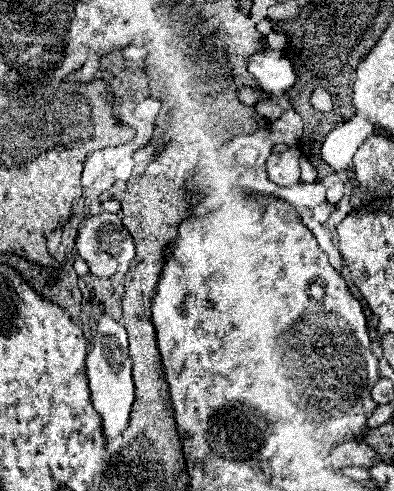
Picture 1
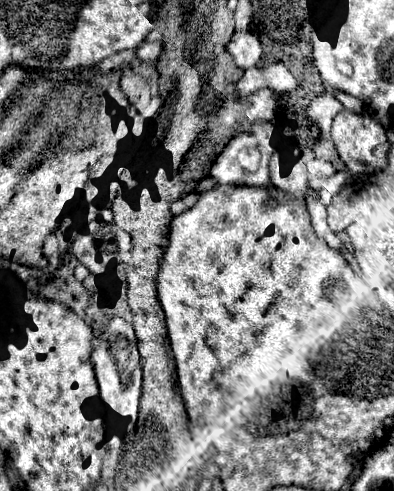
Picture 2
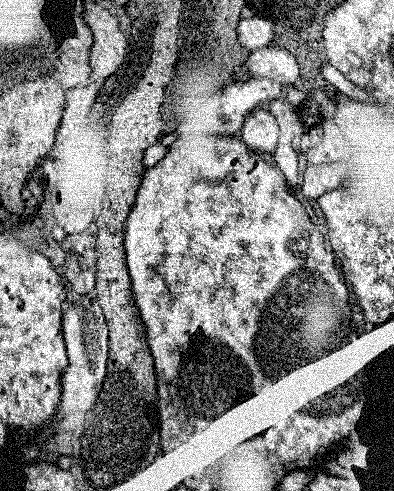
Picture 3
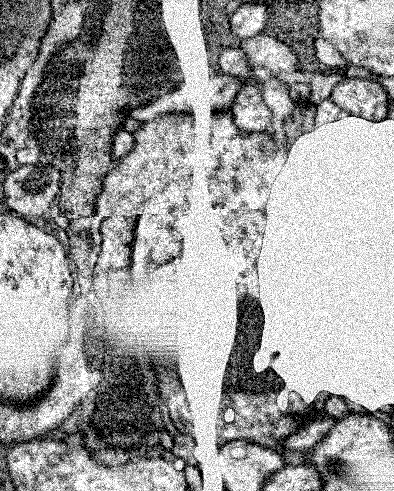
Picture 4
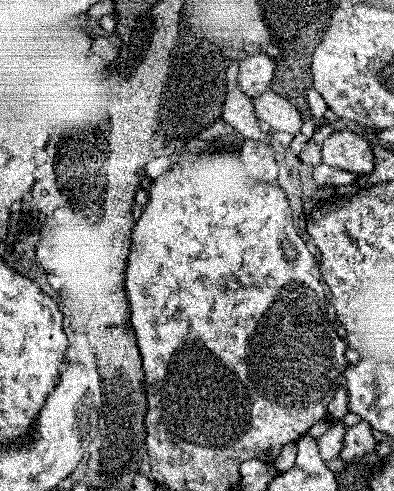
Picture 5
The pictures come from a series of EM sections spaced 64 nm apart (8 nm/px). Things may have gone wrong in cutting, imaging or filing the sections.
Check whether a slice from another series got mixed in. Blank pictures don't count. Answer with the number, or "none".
none

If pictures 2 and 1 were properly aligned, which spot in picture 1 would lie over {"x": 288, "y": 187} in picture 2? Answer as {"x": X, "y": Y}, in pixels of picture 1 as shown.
{"x": 283, "y": 185}

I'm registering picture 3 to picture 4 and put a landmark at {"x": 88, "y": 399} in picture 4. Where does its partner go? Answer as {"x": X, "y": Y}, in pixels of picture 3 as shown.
{"x": 86, "y": 419}

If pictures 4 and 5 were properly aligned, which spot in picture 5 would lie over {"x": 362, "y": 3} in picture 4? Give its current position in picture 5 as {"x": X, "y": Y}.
{"x": 348, "y": 56}

